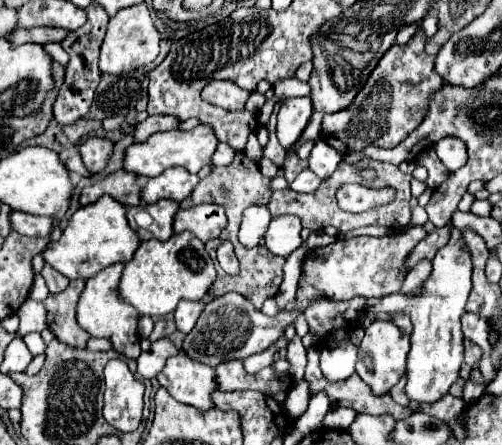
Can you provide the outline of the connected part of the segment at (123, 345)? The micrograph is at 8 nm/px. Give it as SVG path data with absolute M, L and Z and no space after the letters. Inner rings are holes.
M122 263L110 265L106 269L102 269L98 275L94 275L92 279L86 281L86 287L80 295L78 301L78 309L76 309L76 319L80 323L82 329L86 329L92 337L106 337L112 341L114 349L118 353L132 353L134 349L138 349L138 335L136 335L136 321L138 321L138 311L124 303L120 299L118 293L118 285L120 285L120 275L122 275Z

